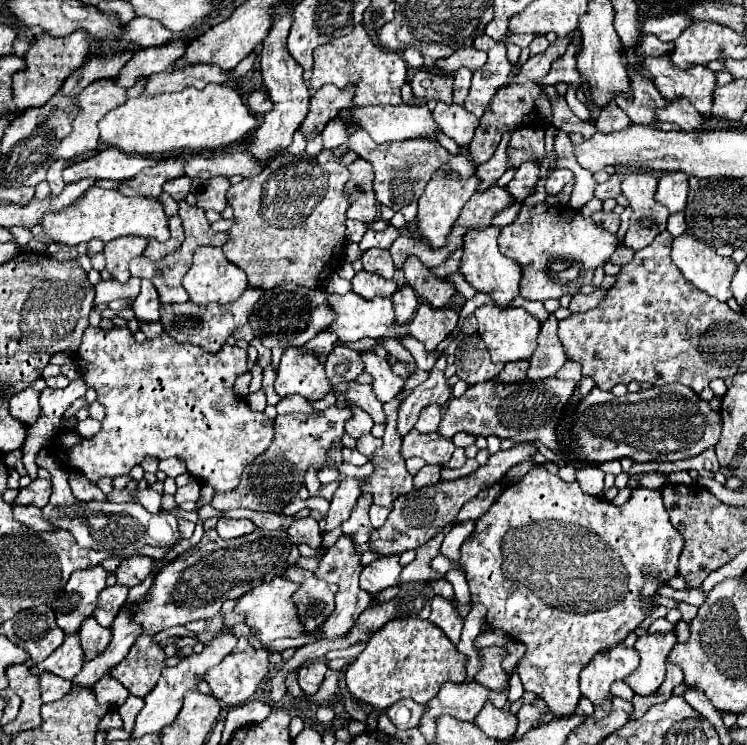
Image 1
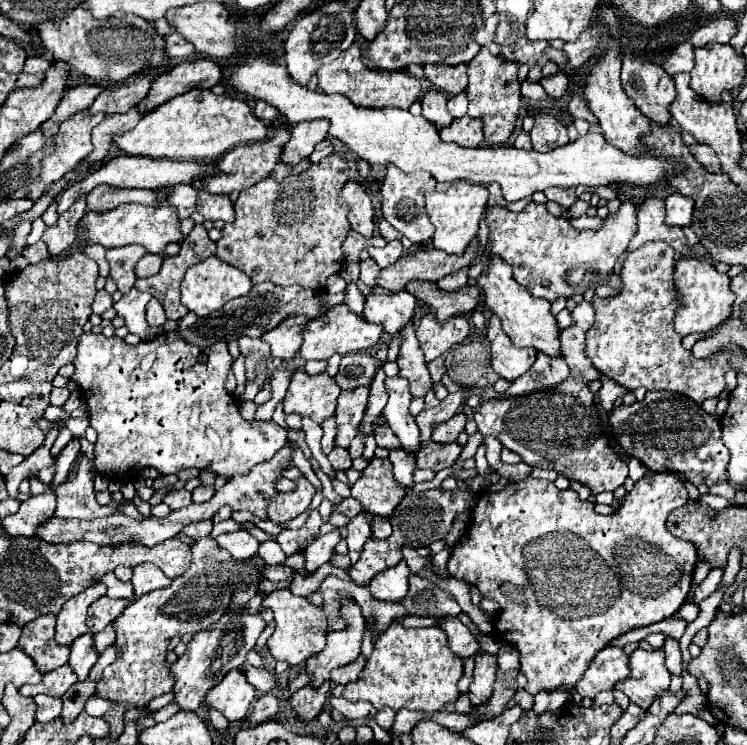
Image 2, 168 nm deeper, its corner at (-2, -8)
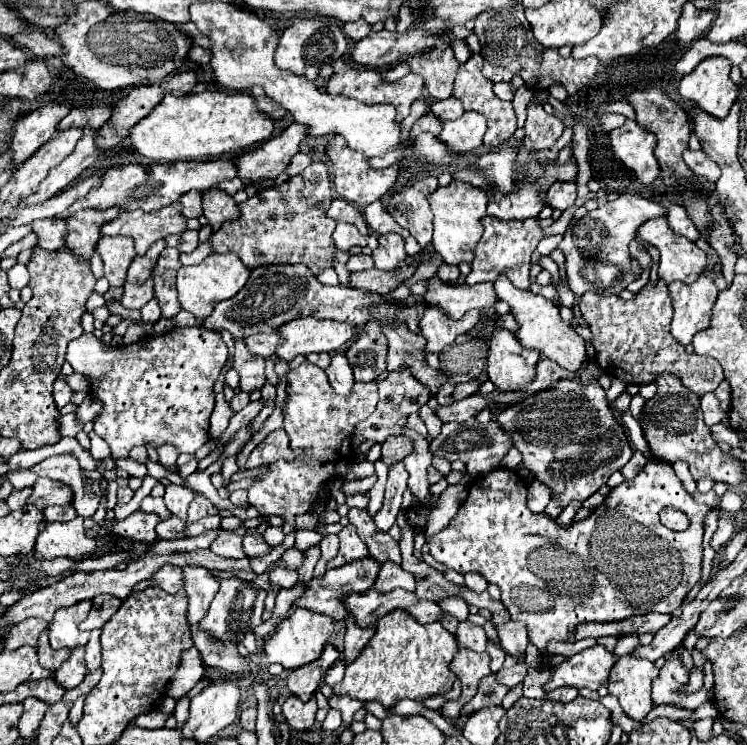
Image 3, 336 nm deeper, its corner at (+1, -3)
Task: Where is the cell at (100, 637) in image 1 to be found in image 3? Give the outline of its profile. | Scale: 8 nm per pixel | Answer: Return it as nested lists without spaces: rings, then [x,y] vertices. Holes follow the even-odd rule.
[[[75,647],[71,651],[71,657],[57,669],[55,679],[57,679],[57,683],[61,683],[61,687],[73,689],[83,681],[85,673],[87,673],[87,669],[85,669],[85,661],[83,661],[83,647]]]

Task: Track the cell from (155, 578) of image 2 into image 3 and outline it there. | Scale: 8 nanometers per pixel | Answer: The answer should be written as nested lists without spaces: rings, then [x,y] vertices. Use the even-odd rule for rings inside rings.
[[[173,565],[161,567],[151,579],[157,583],[159,589],[163,589],[167,593],[177,593],[185,585],[183,575],[181,575],[181,569],[179,567],[173,567]]]

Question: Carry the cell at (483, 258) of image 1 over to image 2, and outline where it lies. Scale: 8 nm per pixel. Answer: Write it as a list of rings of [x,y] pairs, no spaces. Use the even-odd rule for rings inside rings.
[[[492,256],[486,272],[480,274],[476,284],[482,292],[484,304],[492,314],[496,314],[502,320],[502,330],[512,338],[516,346],[532,346],[548,356],[560,354],[560,330],[556,326],[556,318],[550,314],[550,302],[532,296],[524,286],[520,286],[512,276],[510,264],[504,264],[500,256]]]

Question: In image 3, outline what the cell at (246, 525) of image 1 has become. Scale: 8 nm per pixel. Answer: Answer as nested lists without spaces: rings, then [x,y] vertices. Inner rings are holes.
[[[221,531],[209,549],[213,553],[217,553],[221,557],[229,557],[229,559],[243,559],[245,557],[245,551],[241,547],[241,537],[235,535],[233,531]]]

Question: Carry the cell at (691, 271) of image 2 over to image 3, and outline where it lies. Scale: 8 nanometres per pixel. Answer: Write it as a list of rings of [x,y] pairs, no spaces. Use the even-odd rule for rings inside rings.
[[[701,275],[695,283],[671,283],[669,295],[673,301],[671,333],[681,345],[689,345],[693,335],[709,327],[713,303],[717,301],[717,287],[711,277]]]

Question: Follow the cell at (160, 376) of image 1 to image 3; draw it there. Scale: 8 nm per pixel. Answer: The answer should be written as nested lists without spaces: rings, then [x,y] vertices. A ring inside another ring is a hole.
[[[177,327],[161,337],[147,337],[139,343],[133,343],[133,345],[127,345],[123,349],[105,349],[103,343],[93,335],[93,333],[83,333],[81,337],[73,339],[69,345],[67,345],[67,363],[77,371],[77,373],[83,373],[83,375],[89,375],[91,377],[91,393],[103,403],[103,413],[95,419],[95,433],[107,441],[107,445],[111,447],[111,457],[113,459],[121,459],[121,457],[129,457],[129,451],[131,447],[137,447],[137,445],[145,445],[145,443],[151,443],[155,449],[163,443],[173,443],[179,453],[195,453],[201,445],[205,445],[209,441],[209,417],[211,417],[211,411],[213,411],[213,405],[215,405],[215,391],[213,391],[213,385],[219,377],[219,371],[223,369],[227,361],[227,345],[223,343],[221,335],[217,331],[211,331],[211,329],[205,329],[205,327]]]

